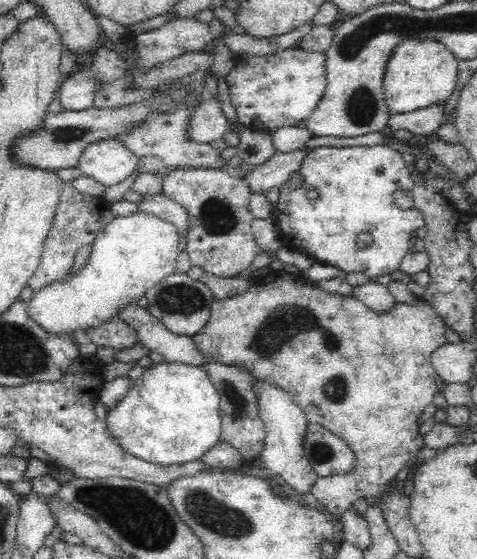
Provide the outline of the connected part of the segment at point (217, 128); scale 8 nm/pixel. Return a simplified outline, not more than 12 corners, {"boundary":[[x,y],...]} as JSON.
{"boundary":[[217,98],[205,100],[189,118],[188,136],[210,144],[229,129]]}

